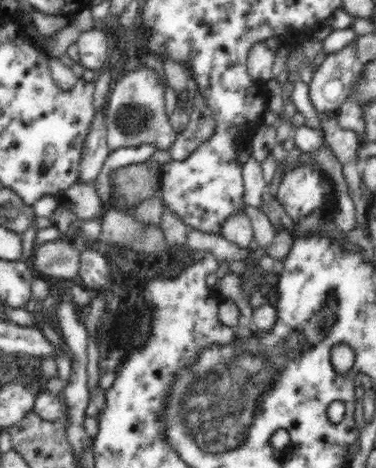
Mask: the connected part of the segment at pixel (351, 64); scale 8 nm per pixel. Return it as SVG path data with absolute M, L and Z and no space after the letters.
M357 38L342 50L326 54L325 60L315 70L309 86L309 96L320 114L335 111L346 102L352 90L353 74L357 69Z

